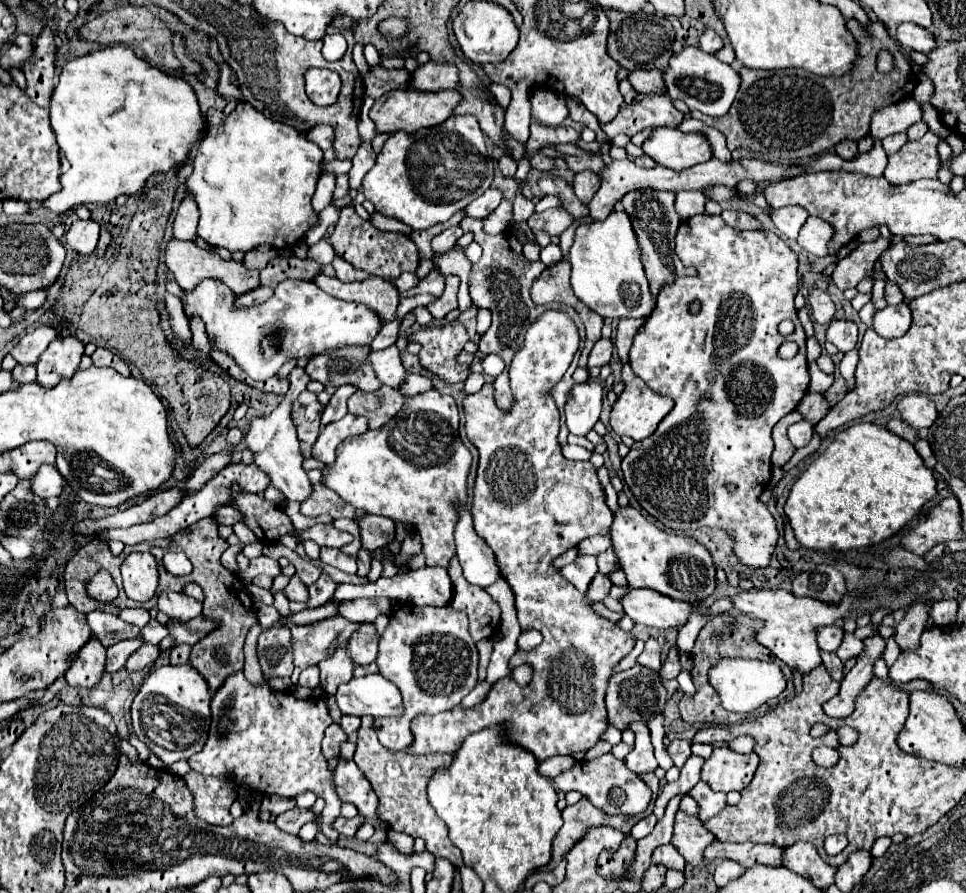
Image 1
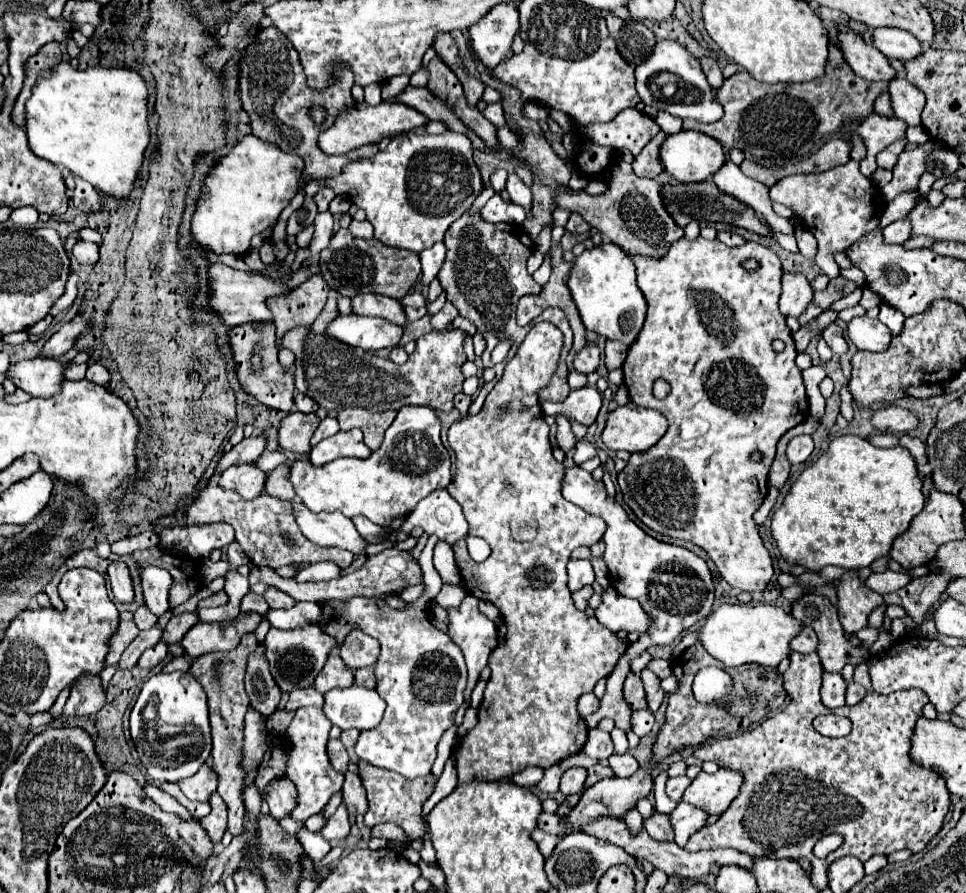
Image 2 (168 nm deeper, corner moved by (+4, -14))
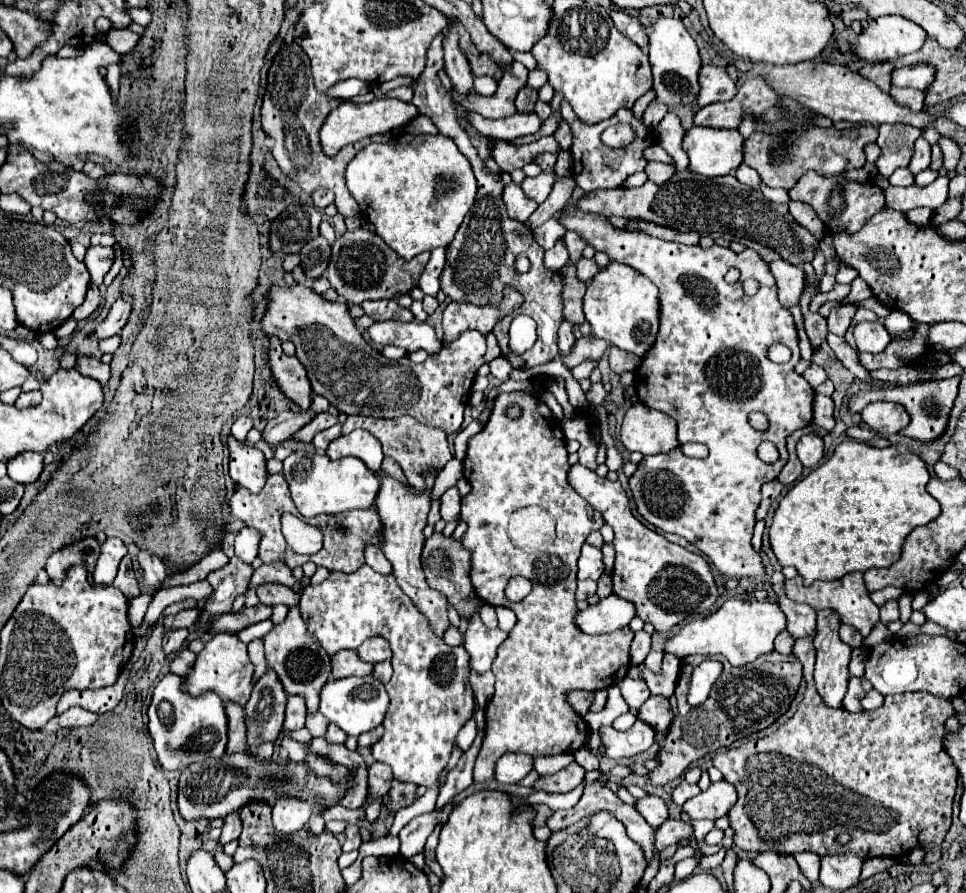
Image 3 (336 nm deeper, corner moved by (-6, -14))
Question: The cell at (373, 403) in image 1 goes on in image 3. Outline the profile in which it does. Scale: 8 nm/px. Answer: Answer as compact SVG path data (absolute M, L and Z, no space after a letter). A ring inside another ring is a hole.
M350 415L344 421L344 425L342 425L342 435L352 433L354 429L366 429L372 435L376 435L380 439L380 443L382 443L384 455L396 459L400 463L400 467L402 467L408 483L412 487L418 487L418 489L426 487L426 483L422 479L422 471L424 469L434 467L434 471L440 471L452 459L452 453L448 449L448 441L446 441L446 433L442 429L428 427L428 425L416 421L410 415L398 417L398 419L376 419L376 417Z

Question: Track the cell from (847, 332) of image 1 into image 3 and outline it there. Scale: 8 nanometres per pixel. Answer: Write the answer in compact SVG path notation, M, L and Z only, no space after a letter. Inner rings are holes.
M838 305L838 307L834 307L834 309L830 311L830 315L826 317L826 321L828 321L828 331L834 333L834 335L844 337L846 329L848 329L850 323L852 323L852 317L854 317L856 309L858 309L858 305Z

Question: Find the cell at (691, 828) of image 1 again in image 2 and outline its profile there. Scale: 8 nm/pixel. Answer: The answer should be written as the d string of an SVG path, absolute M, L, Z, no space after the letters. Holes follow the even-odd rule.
M654 813L648 821L644 821L644 827L646 827L646 831L650 833L652 839L658 839L658 841L674 841L672 839L672 825L668 823L668 815Z

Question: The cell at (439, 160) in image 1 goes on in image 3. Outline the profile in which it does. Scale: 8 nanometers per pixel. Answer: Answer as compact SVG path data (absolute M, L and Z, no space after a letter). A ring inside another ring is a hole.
M398 135L388 143L368 143L356 153L356 157L346 167L346 185L360 205L360 215L374 225L376 235L388 243L402 259L410 261L412 257L432 251L436 247L446 247L464 215L470 211L476 197L476 179L470 169L470 163L462 157L456 143L444 135Z

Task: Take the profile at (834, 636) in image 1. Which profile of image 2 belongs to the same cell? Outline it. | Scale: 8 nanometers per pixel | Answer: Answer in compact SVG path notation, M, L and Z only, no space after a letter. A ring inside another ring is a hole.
M804 627L804 631L794 637L792 647L798 653L816 653L816 643L818 643L818 639L816 639L816 633L812 631L812 627Z

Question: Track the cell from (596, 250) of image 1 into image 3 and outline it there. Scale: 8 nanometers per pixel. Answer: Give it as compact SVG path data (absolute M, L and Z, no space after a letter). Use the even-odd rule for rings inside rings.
M610 263L588 285L584 295L584 317L592 325L592 333L618 349L644 357L658 335L658 287L638 271L622 263Z

